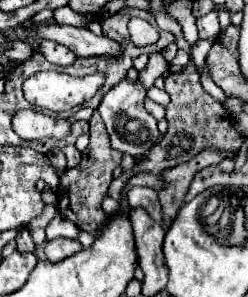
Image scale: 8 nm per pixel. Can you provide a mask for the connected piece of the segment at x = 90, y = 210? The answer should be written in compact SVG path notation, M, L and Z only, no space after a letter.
M98 110L88 120L88 124L90 124L90 144L82 152L82 162L76 168L66 170L66 174L60 178L58 208L60 208L60 214L64 218L72 220L78 228L96 236L100 232L100 228L106 224L106 214L102 210L102 198L106 196L106 190L112 182L112 170L120 164L122 154L112 150L106 126L104 126Z

